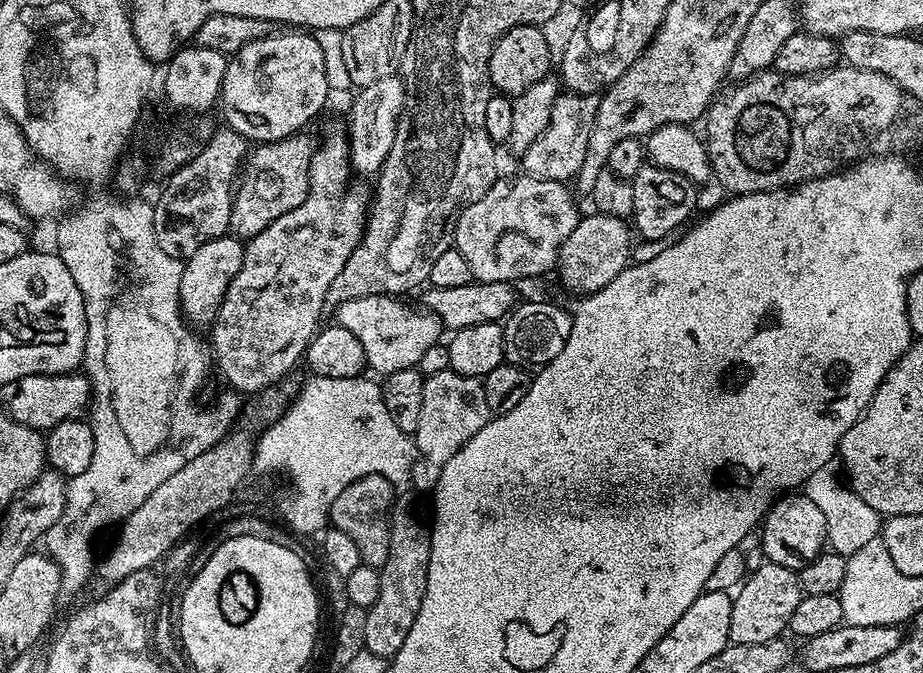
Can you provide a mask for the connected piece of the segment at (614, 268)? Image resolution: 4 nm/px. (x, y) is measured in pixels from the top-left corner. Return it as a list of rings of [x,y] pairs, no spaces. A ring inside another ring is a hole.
[[[593,211],[591,215],[581,215],[578,226],[574,226],[570,238],[566,238],[566,242],[562,242],[560,247],[560,284],[566,291],[573,292],[576,298],[583,298],[591,292],[602,290],[602,286],[610,286],[610,282],[618,278],[623,268],[628,267],[630,253],[633,251],[633,233],[621,217],[608,216],[605,212],[597,211]]]

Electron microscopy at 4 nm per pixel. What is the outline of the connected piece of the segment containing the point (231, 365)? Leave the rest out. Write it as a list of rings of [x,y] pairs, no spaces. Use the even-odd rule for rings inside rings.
[[[313,151],[306,202],[290,210],[290,214],[282,214],[279,222],[266,226],[262,234],[245,243],[242,266],[238,274],[234,274],[216,322],[210,328],[215,363],[217,360],[224,367],[224,376],[233,384],[229,384],[233,389],[255,393],[258,386],[268,382],[263,380],[291,366],[292,360],[284,351],[292,348],[294,355],[303,357],[321,327],[320,315],[326,312],[326,290],[330,290],[330,282],[342,274],[342,266],[346,266],[350,254],[364,237],[370,207],[369,189],[367,192],[364,188],[348,188],[348,174],[349,156],[324,156],[324,152]],[[295,220],[308,220],[308,224],[288,224]]]

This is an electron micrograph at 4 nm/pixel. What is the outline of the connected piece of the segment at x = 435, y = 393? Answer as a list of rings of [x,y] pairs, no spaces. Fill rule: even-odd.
[[[451,368],[442,370],[433,376],[424,377],[422,390],[422,415],[418,417],[418,426],[414,433],[416,450],[435,466],[443,466],[486,426],[492,416],[490,406],[486,406],[486,390],[483,379],[458,374]]]

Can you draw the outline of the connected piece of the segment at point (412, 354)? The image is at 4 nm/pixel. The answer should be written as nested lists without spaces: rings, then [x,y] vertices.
[[[367,296],[366,298],[354,298],[350,302],[342,302],[334,309],[335,323],[341,324],[358,342],[362,342],[362,350],[366,350],[366,362],[371,371],[380,372],[381,377],[394,374],[398,370],[406,370],[419,365],[422,354],[430,350],[441,339],[442,321],[435,312],[425,310],[423,307],[411,308],[408,304],[403,304],[403,299],[394,296]]]

